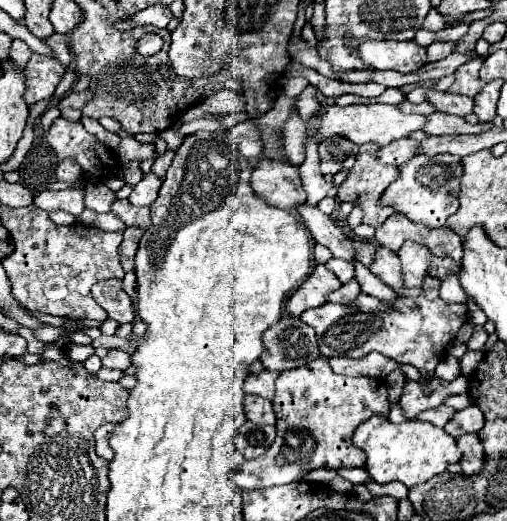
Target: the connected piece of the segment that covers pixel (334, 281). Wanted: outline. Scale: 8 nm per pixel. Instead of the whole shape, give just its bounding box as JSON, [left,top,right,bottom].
[285,265,341,317]

